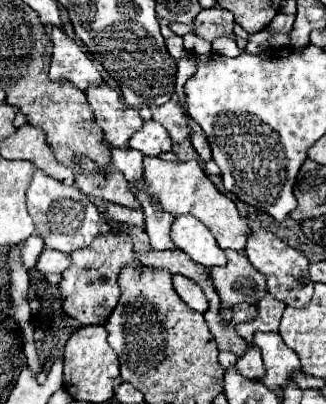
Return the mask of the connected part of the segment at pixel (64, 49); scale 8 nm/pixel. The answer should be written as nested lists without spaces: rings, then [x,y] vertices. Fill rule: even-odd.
[[[50,27],[48,33],[54,43],[52,61],[50,61],[50,79],[72,81],[82,91],[102,81],[100,71],[74,39],[70,39],[58,27]]]

